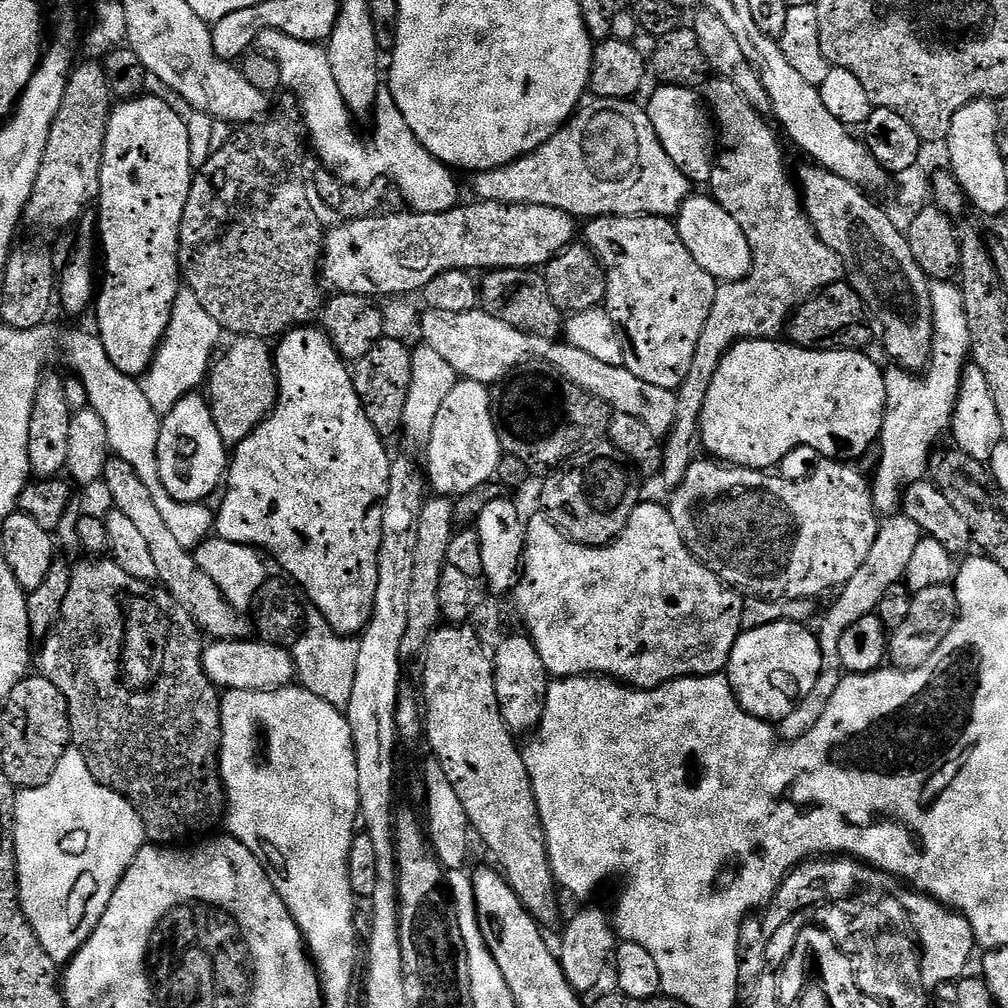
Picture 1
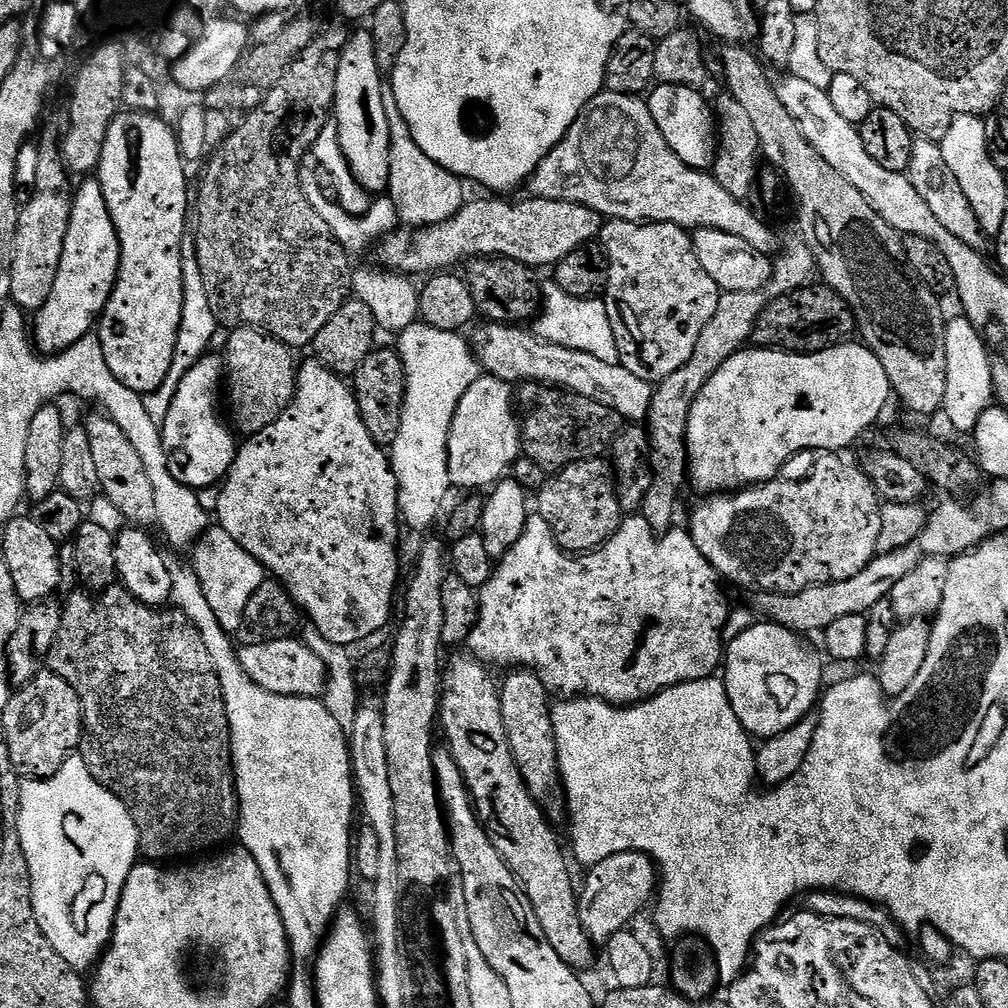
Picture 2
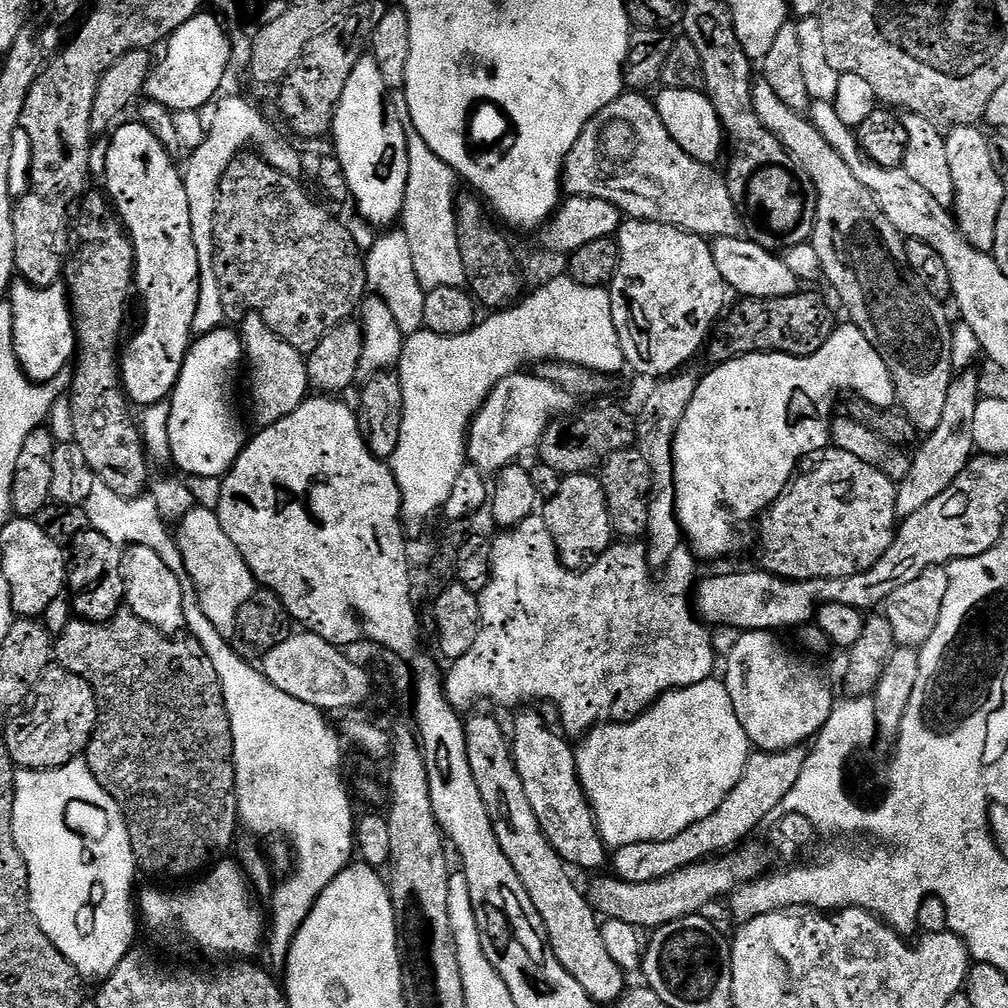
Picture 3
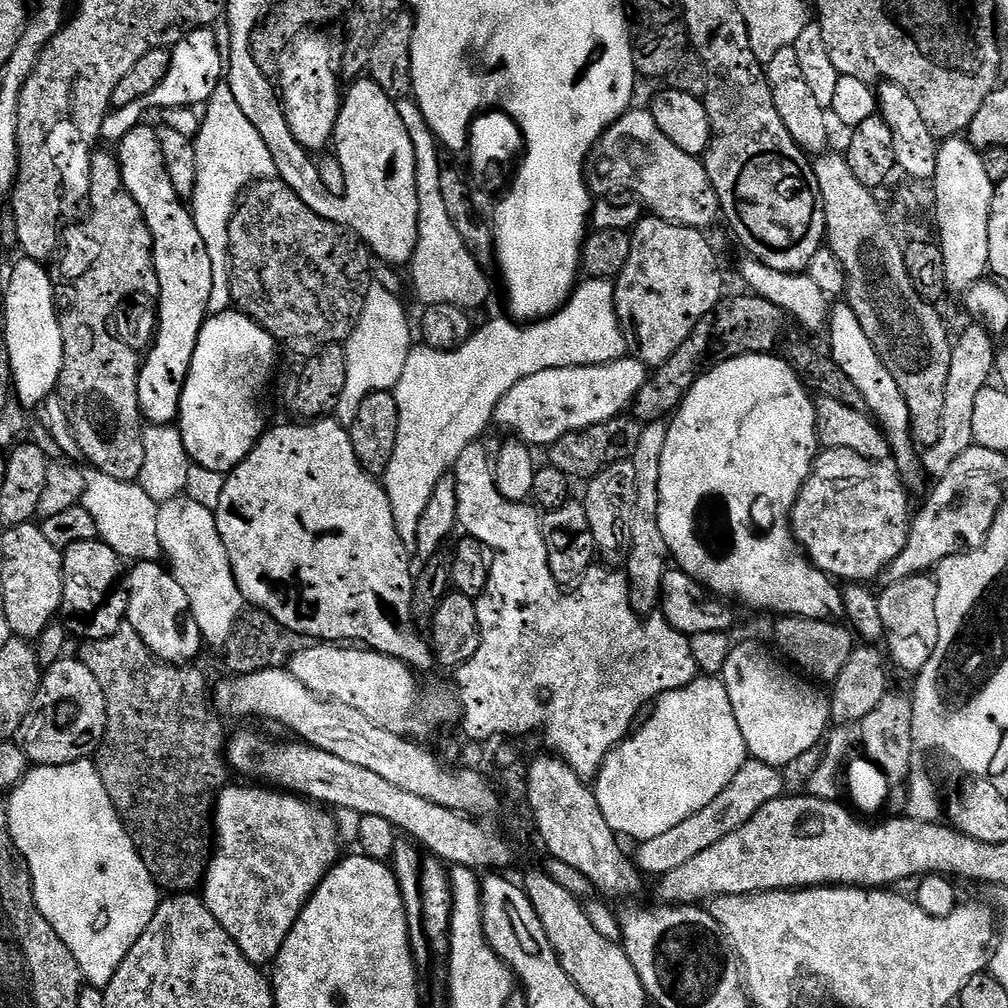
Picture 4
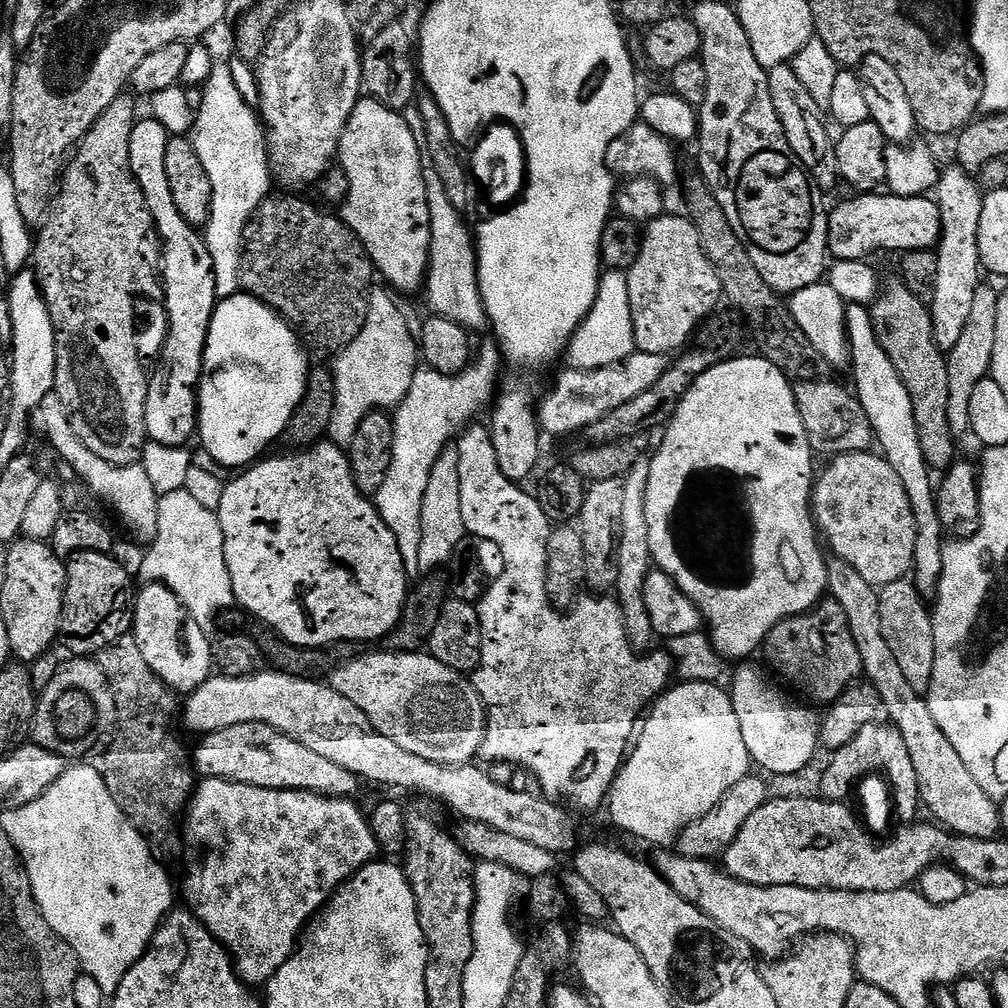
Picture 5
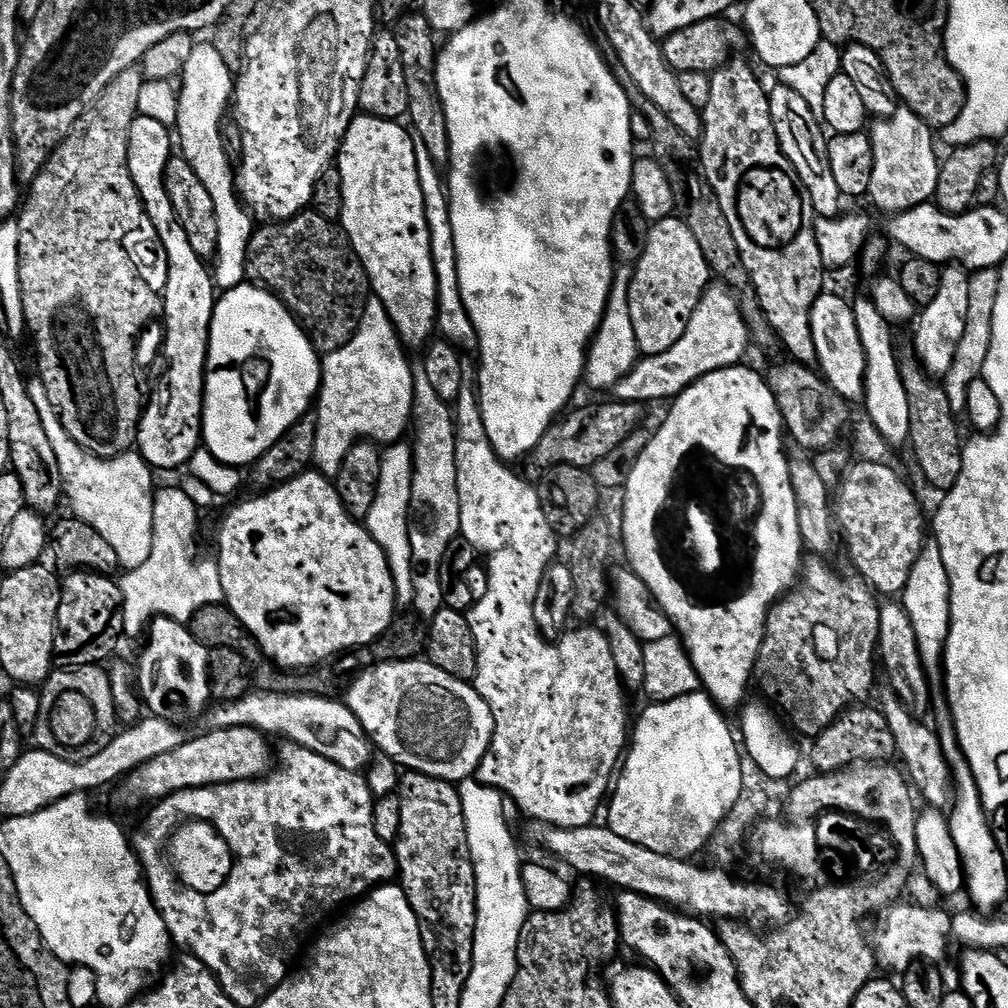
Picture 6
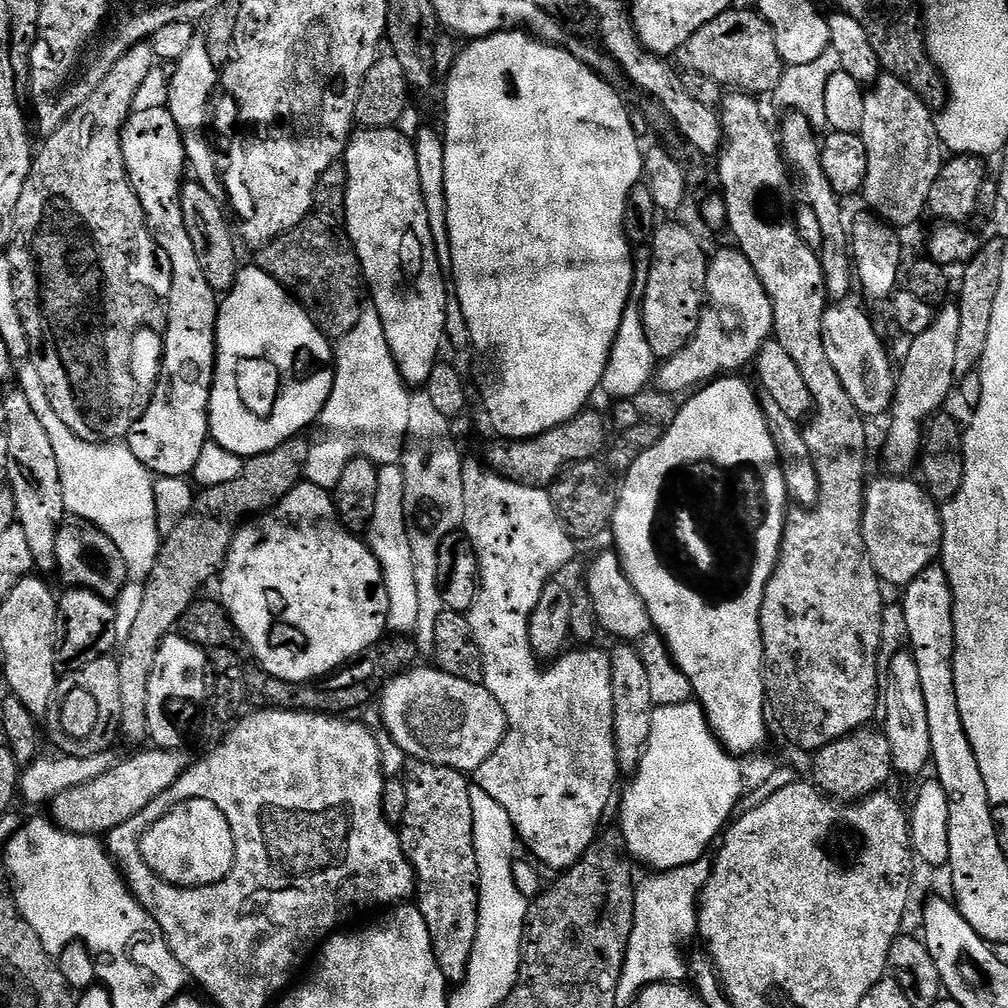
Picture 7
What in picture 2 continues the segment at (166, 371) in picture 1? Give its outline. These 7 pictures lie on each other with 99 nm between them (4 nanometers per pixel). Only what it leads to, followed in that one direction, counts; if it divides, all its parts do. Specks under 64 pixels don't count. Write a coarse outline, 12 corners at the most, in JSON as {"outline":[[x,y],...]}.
{"outline":[[182,241],[182,322],[166,381],[143,406],[163,427],[185,374],[219,321],[206,298],[196,241]]}

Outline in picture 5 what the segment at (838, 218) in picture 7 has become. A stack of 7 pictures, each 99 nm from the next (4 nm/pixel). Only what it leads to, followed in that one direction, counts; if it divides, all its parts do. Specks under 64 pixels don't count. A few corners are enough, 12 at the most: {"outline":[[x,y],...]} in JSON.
{"outline":[[791,63],[768,72],[796,163],[817,189],[838,184],[822,109]]}

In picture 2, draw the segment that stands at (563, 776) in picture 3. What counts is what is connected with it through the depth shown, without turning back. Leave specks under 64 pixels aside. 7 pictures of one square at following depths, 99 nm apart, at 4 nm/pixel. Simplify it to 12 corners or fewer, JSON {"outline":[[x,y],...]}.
{"outline":[[532,670],[499,685],[528,793],[549,821],[566,797],[548,687]]}

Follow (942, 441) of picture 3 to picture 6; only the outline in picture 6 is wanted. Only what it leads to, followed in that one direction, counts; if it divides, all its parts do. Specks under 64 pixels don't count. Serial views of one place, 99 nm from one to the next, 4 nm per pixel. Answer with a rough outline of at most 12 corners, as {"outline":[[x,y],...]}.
{"outline":[[1000,274],[969,275],[970,310],[958,354],[942,378],[952,411],[965,411],[984,374]]}

